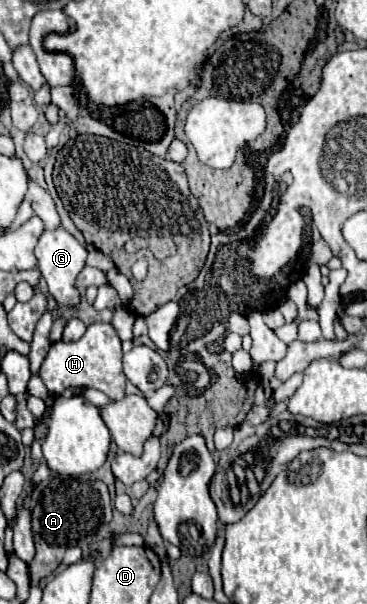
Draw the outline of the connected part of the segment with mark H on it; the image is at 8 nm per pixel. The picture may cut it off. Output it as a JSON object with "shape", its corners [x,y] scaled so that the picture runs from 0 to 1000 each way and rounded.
{"shape":[[[302,535],[243,538],[232,555],[204,568],[150,565],[112,601],[106,624],[117,627],[139,654],[166,654],[183,641],[226,637],[226,641],[270,644],[313,664],[335,661],[346,624],[335,618],[335,601],[330,601],[330,561],[319,558],[308,538]]]}

